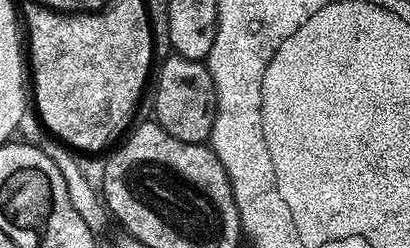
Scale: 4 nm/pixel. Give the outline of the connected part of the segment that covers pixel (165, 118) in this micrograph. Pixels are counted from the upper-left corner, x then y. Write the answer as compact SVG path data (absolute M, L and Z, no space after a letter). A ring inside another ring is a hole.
M175 55L171 57L165 57L159 62L158 72L154 77L154 85L156 81L156 114L154 114L154 120L157 125L166 130L170 135L174 135L174 139L182 139L182 143L194 143L195 145L205 144L211 138L212 128L214 127L214 119L216 118L216 92L214 91L214 79L210 75L207 64L204 61L195 61L194 59L186 59L185 57L177 57Z

